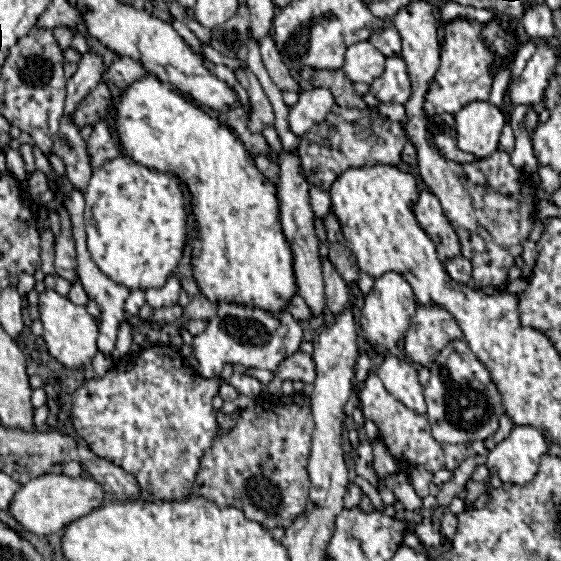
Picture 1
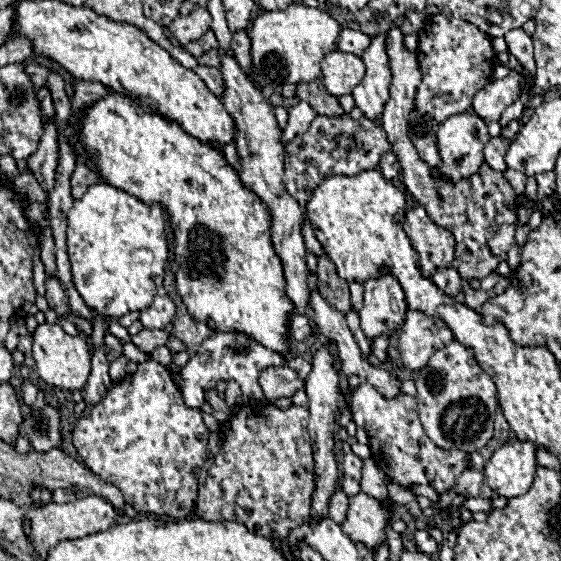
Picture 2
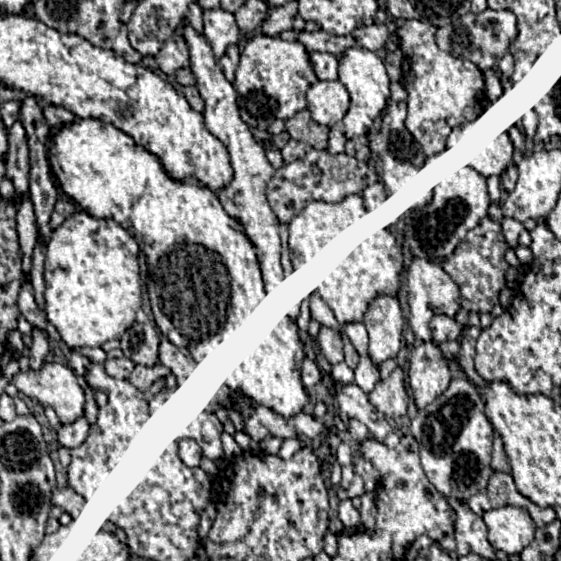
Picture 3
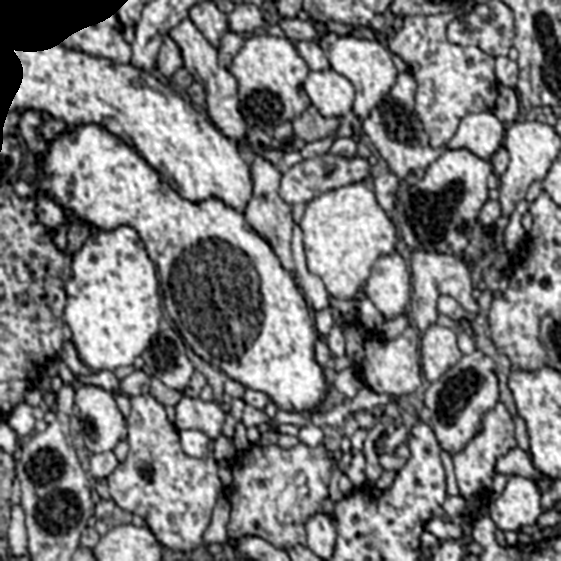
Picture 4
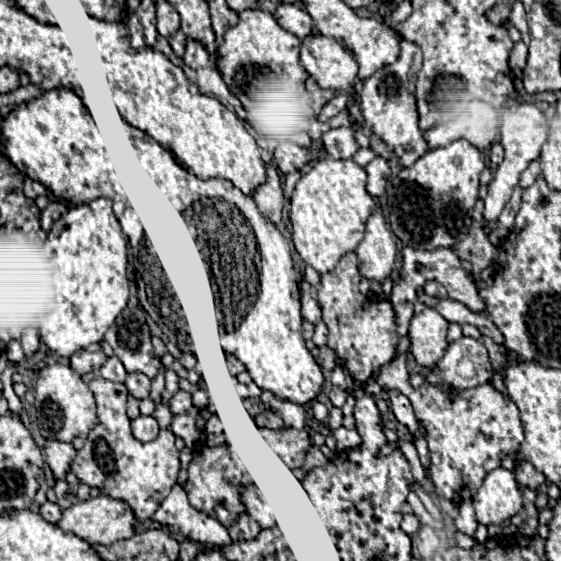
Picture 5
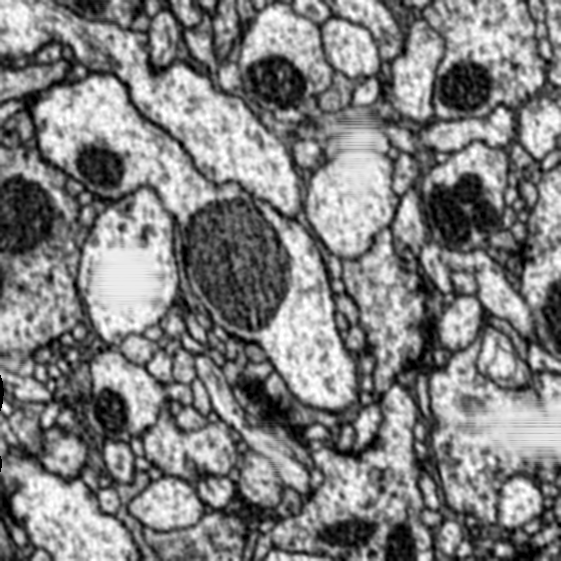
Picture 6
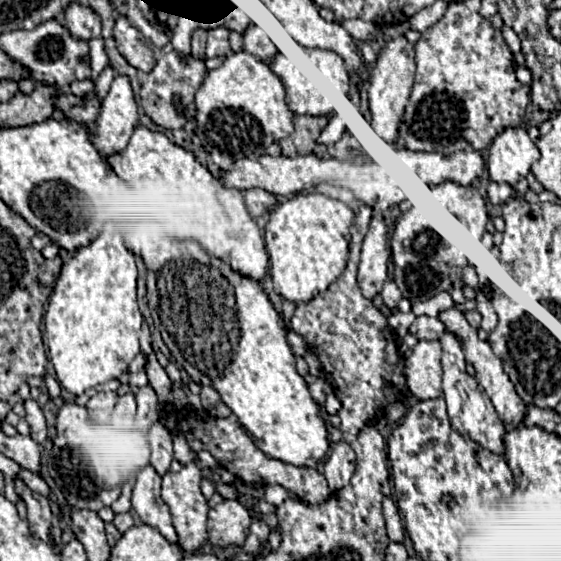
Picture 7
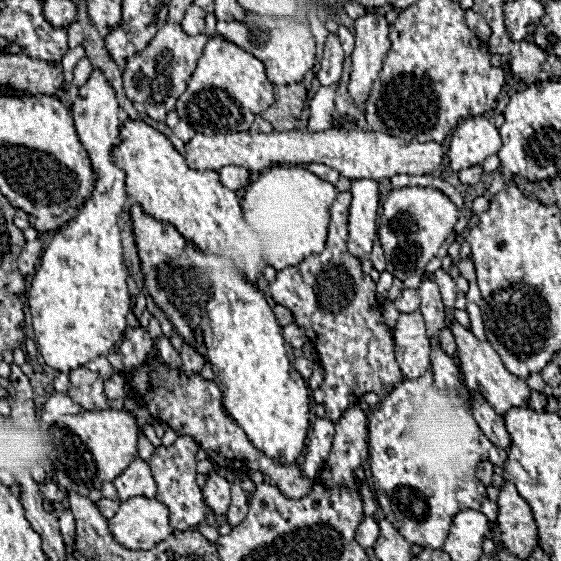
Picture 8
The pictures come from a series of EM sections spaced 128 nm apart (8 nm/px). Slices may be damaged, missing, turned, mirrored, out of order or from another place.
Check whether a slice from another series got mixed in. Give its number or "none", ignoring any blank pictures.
none

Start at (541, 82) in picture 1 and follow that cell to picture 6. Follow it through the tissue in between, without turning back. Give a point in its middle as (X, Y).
(496, 131)

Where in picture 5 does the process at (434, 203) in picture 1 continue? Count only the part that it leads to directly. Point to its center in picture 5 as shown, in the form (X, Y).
(420, 267)

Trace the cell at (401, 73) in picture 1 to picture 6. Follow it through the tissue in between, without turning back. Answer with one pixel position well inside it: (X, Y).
(348, 0)

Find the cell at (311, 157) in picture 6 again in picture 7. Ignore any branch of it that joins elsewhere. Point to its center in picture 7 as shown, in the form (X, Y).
(258, 203)

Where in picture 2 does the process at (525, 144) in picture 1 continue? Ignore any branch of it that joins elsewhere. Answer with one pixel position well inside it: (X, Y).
(516, 109)

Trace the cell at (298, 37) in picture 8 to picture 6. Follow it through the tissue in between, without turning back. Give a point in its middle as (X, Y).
(349, 48)

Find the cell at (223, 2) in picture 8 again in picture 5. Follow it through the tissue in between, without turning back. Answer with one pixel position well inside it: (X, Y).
(291, 19)

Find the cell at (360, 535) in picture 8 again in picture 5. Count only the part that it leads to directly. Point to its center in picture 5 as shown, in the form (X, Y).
(411, 526)

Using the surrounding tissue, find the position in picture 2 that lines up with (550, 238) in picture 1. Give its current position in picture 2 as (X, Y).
(536, 243)

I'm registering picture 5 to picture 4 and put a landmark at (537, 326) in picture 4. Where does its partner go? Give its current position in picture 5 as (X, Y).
(528, 313)

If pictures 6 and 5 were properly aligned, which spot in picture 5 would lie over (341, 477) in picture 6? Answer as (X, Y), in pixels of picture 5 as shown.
(320, 479)

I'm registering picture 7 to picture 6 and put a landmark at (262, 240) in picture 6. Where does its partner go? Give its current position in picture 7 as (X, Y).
(221, 291)

